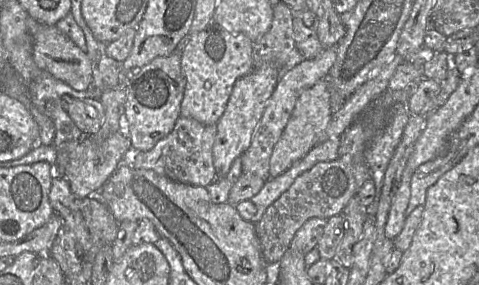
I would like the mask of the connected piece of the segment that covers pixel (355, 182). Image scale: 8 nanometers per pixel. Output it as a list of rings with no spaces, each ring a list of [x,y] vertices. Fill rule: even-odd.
[[[337,158],[316,163],[310,170],[298,176],[293,184],[264,212],[255,223],[256,235],[266,263],[280,262],[296,232],[311,218],[328,219],[342,213],[349,200],[371,177],[366,160],[351,162]]]

